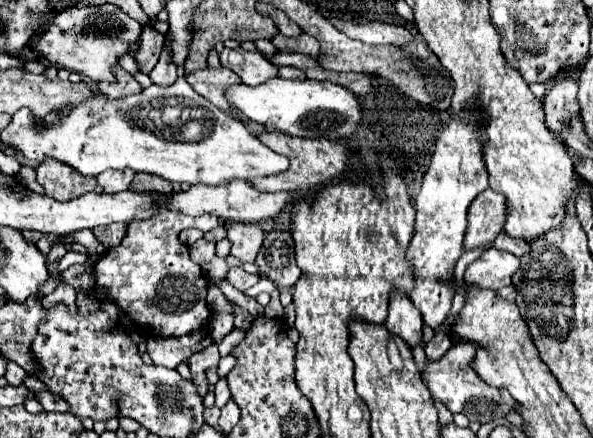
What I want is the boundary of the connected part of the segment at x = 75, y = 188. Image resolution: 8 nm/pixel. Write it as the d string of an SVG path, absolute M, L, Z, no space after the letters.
M45 160L37 168L37 182L45 188L45 194L59 200L67 202L73 198L79 198L87 192L97 192L103 194L103 188L95 182L95 178L87 178L69 164L61 164L59 160Z

